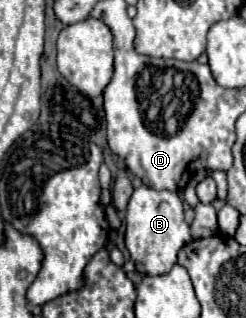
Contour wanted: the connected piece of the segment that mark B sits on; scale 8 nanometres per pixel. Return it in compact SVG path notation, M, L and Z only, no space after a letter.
M146 185L134 189L128 201L128 209L126 209L124 241L140 273L162 275L164 271L170 271L176 263L176 255L180 247L192 241L190 227L184 221L184 207L182 207L180 193L178 191L156 191Z

